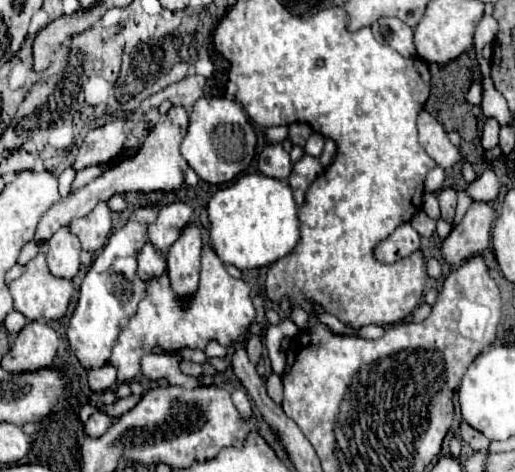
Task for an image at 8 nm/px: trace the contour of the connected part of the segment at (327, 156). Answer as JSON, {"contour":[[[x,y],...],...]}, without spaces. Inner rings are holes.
{"contour":[[[328,138],[328,140],[326,140],[326,146],[324,146],[324,152],[322,152],[322,156],[320,156],[320,164],[322,164],[324,168],[328,168],[328,166],[332,164],[334,156],[336,156],[336,144]]]}

